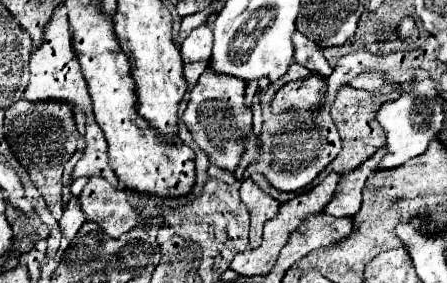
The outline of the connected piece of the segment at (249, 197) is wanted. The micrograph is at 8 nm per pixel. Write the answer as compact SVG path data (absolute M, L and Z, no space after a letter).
M251 178L241 184L241 200L249 208L251 214L251 232L249 232L249 248L259 248L263 240L263 224L277 216L279 202L265 194Z

